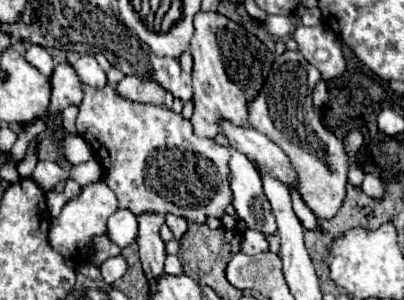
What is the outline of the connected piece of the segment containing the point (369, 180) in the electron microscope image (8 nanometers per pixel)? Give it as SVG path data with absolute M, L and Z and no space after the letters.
M366 174L366 176L364 176L362 190L364 190L368 196L372 196L372 198L384 198L384 196L386 196L386 186L382 184L382 180L378 180L378 178L372 176L372 174Z

